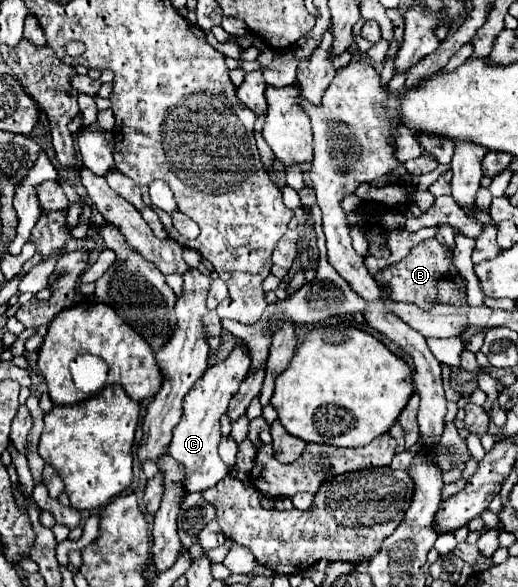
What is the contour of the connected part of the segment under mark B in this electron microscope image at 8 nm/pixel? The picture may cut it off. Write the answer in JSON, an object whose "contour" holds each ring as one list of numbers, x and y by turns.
{"contour":[[427,238,421,244,413,246,411,252,397,264,381,268,373,278,379,286,389,286,391,292,385,296,393,302,417,304,417,306,433,306,433,304,453,304,467,306,467,294,457,288,453,278,457,276,457,268,453,264,453,248,445,252,443,244,435,238]]}

